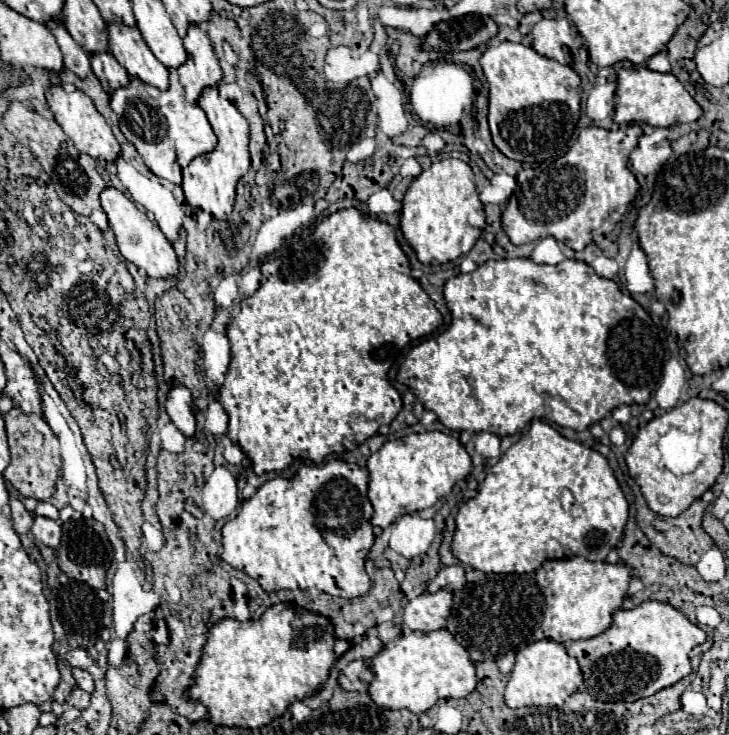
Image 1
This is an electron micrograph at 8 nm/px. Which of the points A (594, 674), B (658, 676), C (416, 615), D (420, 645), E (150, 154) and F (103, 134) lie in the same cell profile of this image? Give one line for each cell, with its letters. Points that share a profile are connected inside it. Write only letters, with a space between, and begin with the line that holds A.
A B
C
D
E
F

